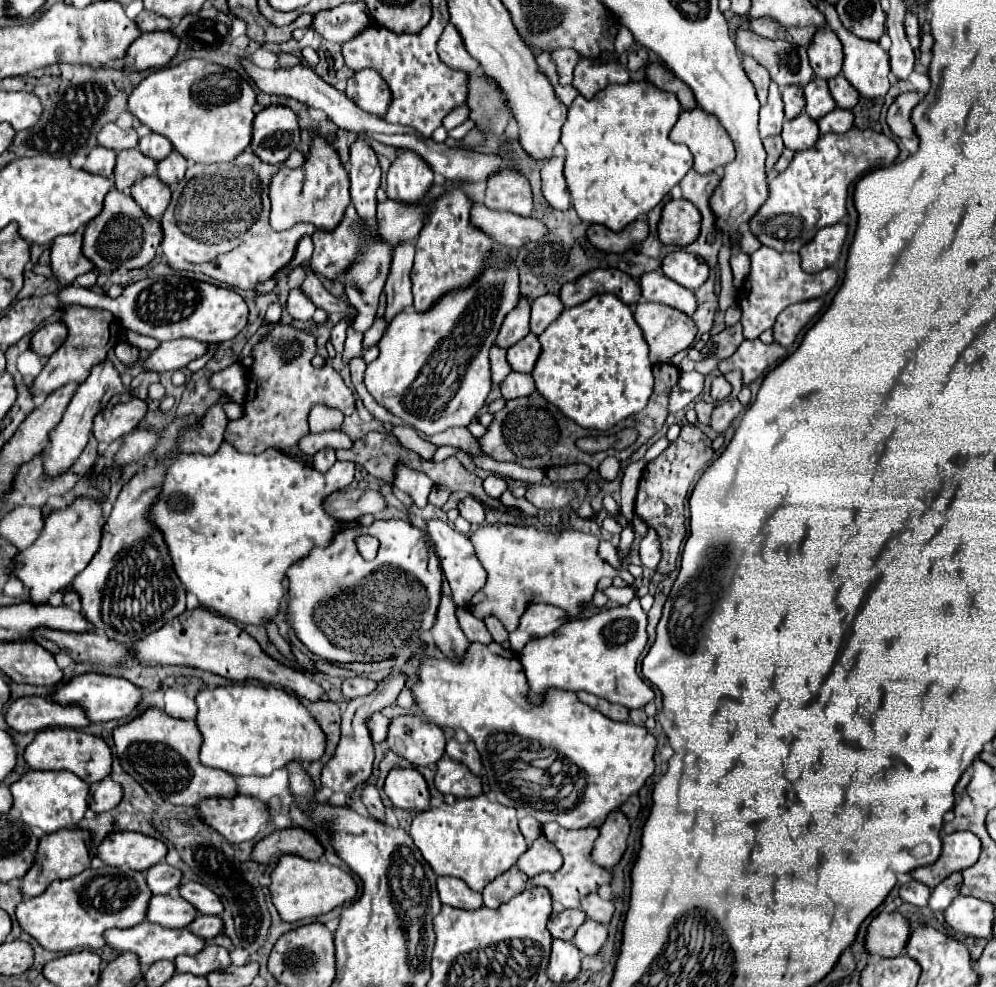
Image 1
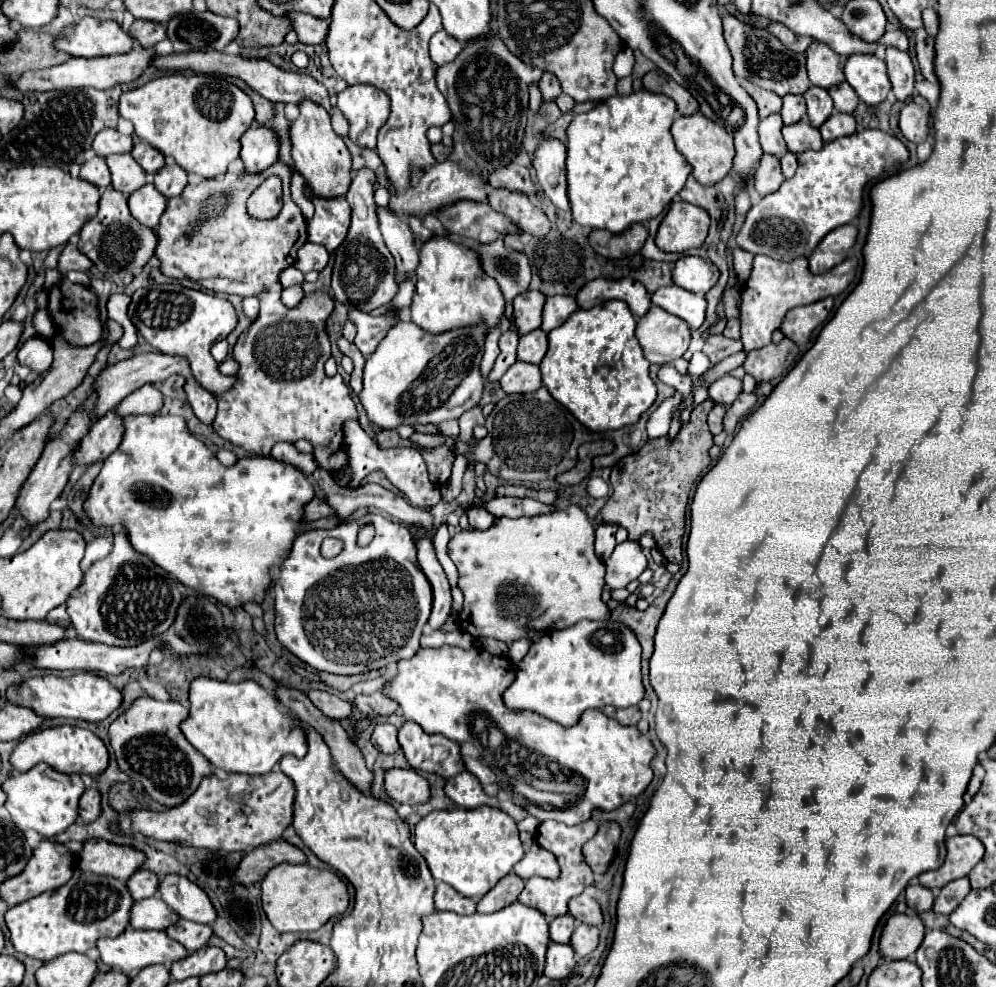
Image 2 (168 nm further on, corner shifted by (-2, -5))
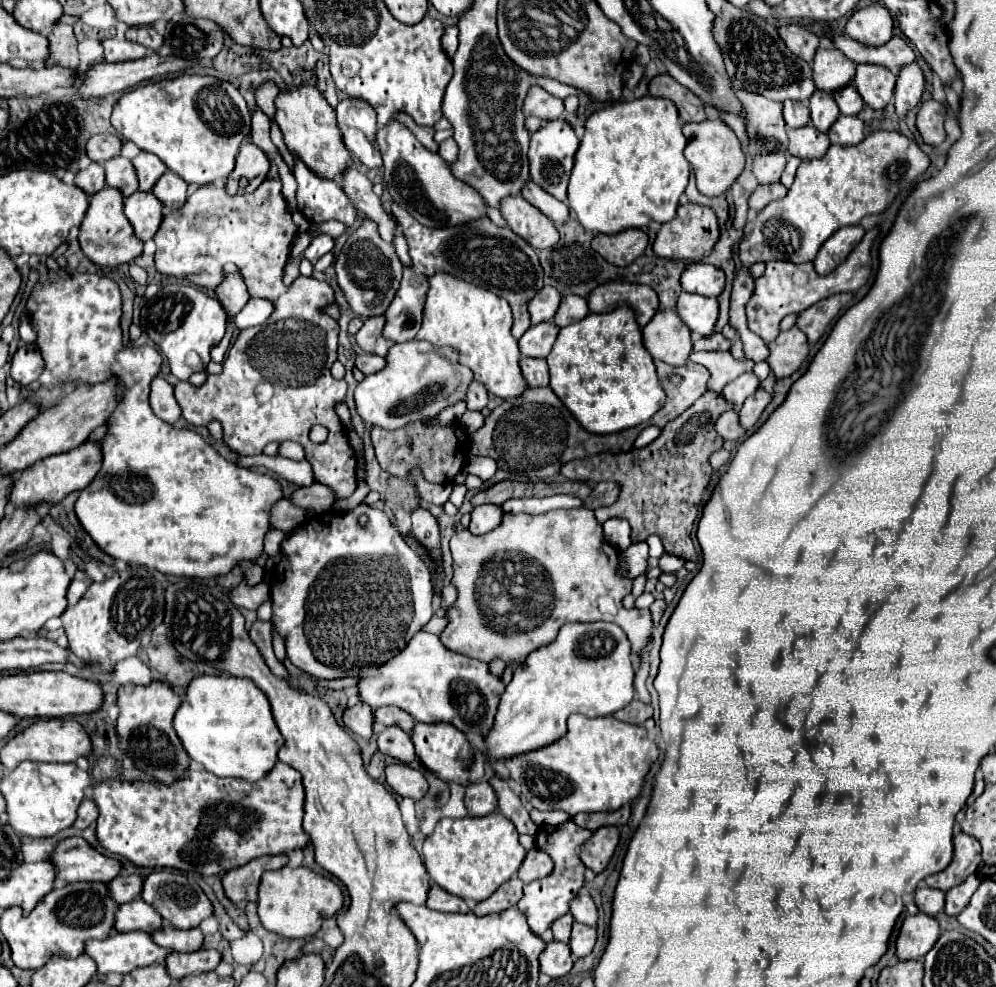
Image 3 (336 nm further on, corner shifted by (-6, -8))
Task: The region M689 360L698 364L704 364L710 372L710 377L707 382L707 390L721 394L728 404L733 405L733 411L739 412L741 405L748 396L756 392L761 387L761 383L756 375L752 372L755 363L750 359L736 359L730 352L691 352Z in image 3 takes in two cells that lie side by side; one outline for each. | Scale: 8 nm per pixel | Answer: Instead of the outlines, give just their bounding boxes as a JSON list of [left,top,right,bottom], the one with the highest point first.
[[689,352,755,394],[721,372,761,412]]

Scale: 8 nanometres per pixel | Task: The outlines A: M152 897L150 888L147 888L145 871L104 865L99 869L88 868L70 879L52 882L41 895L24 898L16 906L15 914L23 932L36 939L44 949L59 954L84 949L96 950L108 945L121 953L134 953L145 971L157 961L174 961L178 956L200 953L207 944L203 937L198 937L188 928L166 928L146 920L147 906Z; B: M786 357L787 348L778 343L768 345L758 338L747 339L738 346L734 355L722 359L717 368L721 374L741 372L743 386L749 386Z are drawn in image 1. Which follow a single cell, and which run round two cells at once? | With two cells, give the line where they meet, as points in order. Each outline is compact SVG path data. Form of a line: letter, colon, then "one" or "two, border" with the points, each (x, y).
A: two, border (145, 920), (134, 926), (109, 928), (102, 935), (107, 944)
B: one

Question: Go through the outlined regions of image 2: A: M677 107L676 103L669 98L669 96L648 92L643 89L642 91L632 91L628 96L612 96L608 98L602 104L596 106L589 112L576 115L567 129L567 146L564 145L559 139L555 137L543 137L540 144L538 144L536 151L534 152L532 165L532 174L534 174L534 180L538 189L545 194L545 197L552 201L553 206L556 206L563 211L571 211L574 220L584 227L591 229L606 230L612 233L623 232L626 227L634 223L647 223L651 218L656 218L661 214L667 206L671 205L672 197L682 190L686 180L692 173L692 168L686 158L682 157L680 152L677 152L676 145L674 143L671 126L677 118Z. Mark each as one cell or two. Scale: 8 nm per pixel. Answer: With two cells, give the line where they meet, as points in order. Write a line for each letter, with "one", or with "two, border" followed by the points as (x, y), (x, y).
A: two, border (567, 146), (564, 165), (566, 168), (566, 193), (571, 210)

